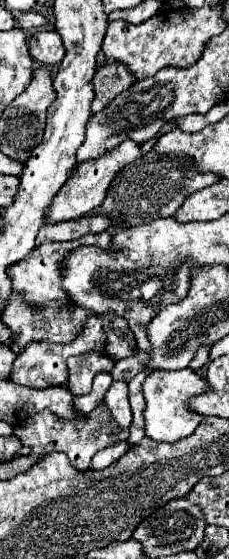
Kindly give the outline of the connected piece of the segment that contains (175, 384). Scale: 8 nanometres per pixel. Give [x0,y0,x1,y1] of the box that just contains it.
[142,368,206,442]

